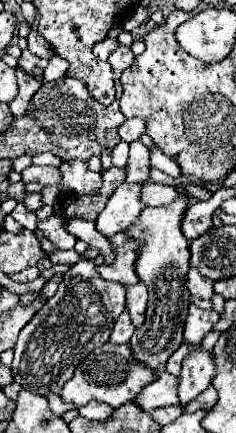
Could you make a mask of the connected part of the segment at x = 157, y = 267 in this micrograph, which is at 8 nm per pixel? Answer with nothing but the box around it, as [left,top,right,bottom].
[125,201,191,371]

